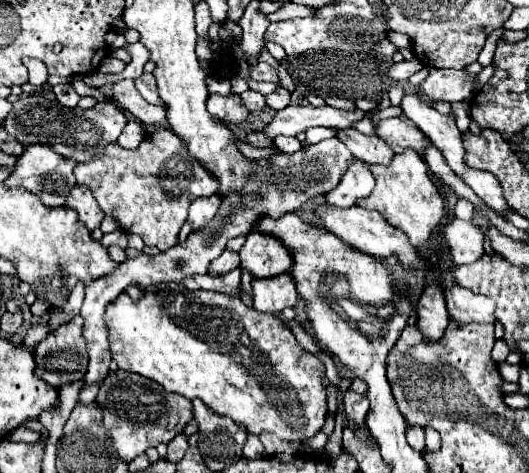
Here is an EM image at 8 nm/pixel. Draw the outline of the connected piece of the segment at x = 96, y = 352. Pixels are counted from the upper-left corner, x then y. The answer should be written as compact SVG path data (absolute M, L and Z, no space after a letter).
M323 139L319 145L303 147L297 153L275 153L267 159L253 161L253 181L245 185L245 193L229 193L229 197L223 197L223 207L217 211L217 217L207 223L207 227L201 227L193 231L183 243L177 247L171 247L165 253L159 253L155 257L139 255L135 259L127 259L125 263L119 263L109 277L99 277L93 281L93 285L87 285L87 295L81 307L81 317L85 319L83 325L83 337L87 341L87 353L89 353L89 369L85 375L85 385L91 385L95 381L101 381L109 373L111 353L109 353L109 339L107 339L107 325L103 321L105 307L109 301L115 301L119 293L123 293L129 285L157 285L157 283L181 283L187 275L195 273L207 273L209 261L217 259L223 251L229 239L239 235L249 235L253 231L253 225L261 221L261 213L265 217L281 217L285 213L295 213L301 209L301 205L317 195L327 195L331 189L335 189L345 173L345 169L353 163L353 155L349 149L337 139Z

